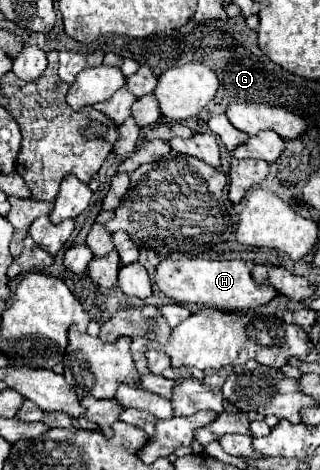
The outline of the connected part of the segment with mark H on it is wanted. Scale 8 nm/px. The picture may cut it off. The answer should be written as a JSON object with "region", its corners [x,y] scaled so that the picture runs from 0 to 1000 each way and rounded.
{"region":[[[506,553],[488,570],[488,609],[556,647],[613,647],[694,664],[781,660],[844,643],[869,621],[844,604],[800,604],[763,553]]]}

